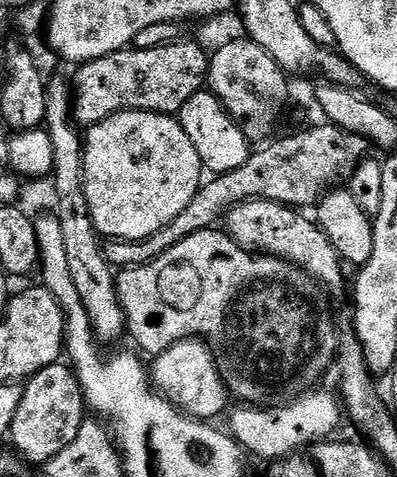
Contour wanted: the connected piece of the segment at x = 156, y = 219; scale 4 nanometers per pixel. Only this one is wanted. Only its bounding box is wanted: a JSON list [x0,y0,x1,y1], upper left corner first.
[83,112,203,241]

